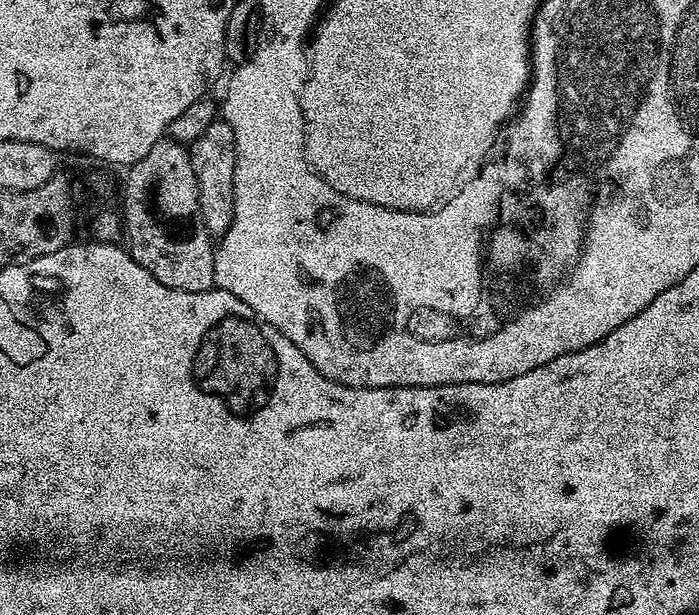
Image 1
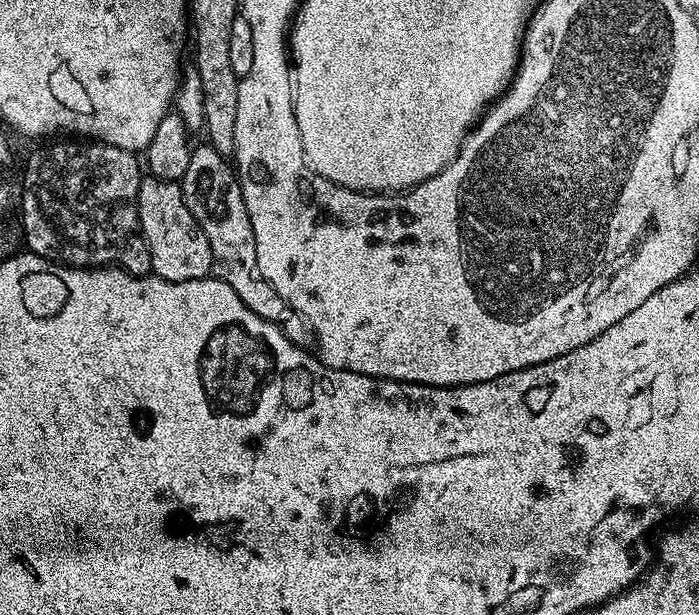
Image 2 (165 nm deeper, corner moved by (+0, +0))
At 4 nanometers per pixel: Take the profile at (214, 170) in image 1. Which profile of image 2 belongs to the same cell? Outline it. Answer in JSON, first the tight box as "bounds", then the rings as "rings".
{"bounds":[178,142,313,348],"rings":[[[207,142],[198,143],[190,154],[190,166],[186,166],[186,174],[178,181],[182,194],[186,198],[186,206],[190,214],[194,214],[200,232],[206,234],[206,242],[210,242],[212,255],[211,275],[215,279],[226,282],[242,302],[258,318],[266,318],[272,324],[283,325],[289,316],[288,324],[283,325],[286,338],[300,348],[308,348],[313,343],[312,327],[305,316],[290,315],[288,303],[262,278],[262,270],[258,270],[258,250],[254,246],[254,226],[250,226],[250,214],[246,210],[246,202],[242,198],[240,181],[236,169],[229,157],[218,154]]]}

